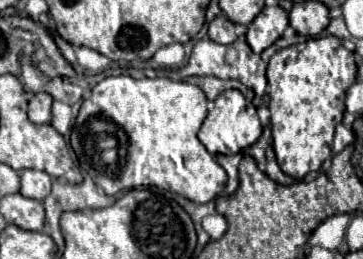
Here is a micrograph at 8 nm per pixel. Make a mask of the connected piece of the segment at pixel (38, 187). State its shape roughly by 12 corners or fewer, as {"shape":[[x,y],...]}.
{"shape":[[24,169],[20,193],[30,199],[50,195],[52,177],[44,171]]}

